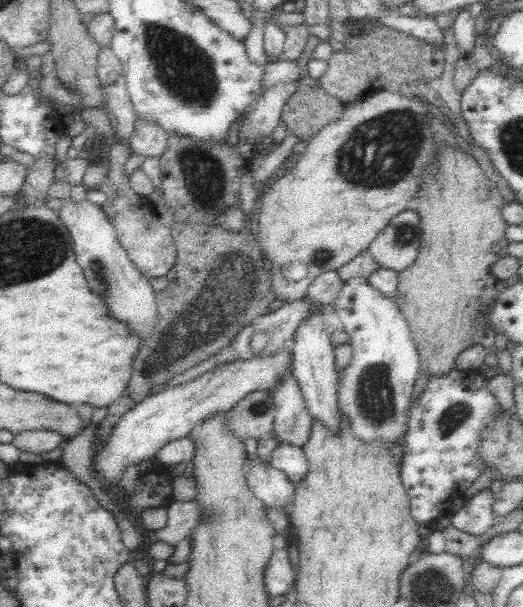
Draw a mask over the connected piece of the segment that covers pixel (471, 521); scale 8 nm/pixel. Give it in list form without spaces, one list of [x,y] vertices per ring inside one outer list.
[[[487,487],[466,498],[461,510],[451,518],[451,525],[477,538],[492,530],[499,520],[493,508],[497,493],[493,491],[492,487]]]

